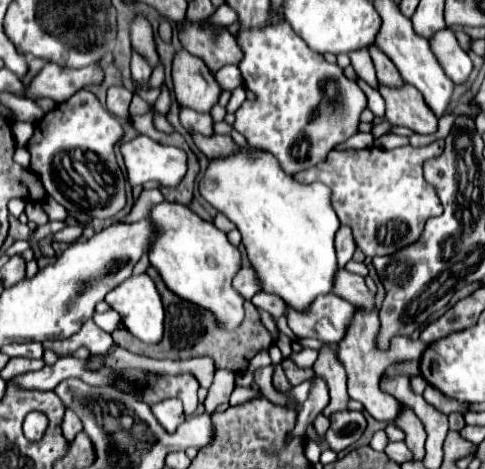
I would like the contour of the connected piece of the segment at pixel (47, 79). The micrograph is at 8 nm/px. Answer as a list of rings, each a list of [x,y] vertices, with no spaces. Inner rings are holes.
[[[100,61],[82,69],[60,67],[58,63],[48,63],[28,85],[30,91],[26,91],[26,97],[30,99],[50,97],[56,103],[62,103],[64,99],[70,99],[82,87],[100,85],[102,81],[104,81],[104,71],[100,67]]]

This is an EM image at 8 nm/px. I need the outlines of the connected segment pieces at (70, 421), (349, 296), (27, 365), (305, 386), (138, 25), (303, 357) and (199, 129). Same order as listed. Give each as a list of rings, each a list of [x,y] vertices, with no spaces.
[[[66,411],[64,421],[62,421],[62,431],[64,431],[64,437],[66,437],[68,441],[74,439],[74,435],[76,435],[78,431],[82,431],[82,421],[80,421],[80,417],[78,417],[74,411]]]
[[[346,269],[338,271],[338,279],[334,281],[334,293],[358,307],[360,311],[372,311],[376,305],[376,295],[370,293],[364,277],[348,273]]]
[[[16,357],[16,359],[10,359],[8,365],[2,369],[2,379],[4,381],[10,381],[14,375],[20,375],[20,373],[26,373],[26,371],[34,371],[34,369],[42,369],[44,367],[44,361],[42,359],[24,359],[24,357]]]
[[[310,379],[310,381],[304,381],[302,385],[298,385],[298,387],[292,387],[292,391],[290,391],[290,395],[298,401],[298,403],[304,403],[306,399],[308,399],[308,393],[310,393],[310,383],[314,383],[314,379]]]
[[[136,17],[136,21],[132,23],[132,45],[134,49],[152,65],[156,67],[158,61],[158,53],[156,53],[156,45],[154,45],[154,31],[152,25],[144,19],[144,17]]]
[[[302,349],[300,353],[296,353],[292,357],[294,357],[294,361],[298,361],[298,365],[312,367],[316,363],[316,359],[318,359],[318,351],[314,351],[314,349]]]
[[[180,109],[180,123],[184,125],[184,129],[188,133],[200,133],[204,137],[210,137],[214,135],[214,121],[208,113],[196,113],[196,111],[190,111],[190,109]]]

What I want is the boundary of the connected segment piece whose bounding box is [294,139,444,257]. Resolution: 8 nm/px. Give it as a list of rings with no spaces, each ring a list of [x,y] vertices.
[[[438,139],[424,147],[396,147],[396,149],[348,149],[330,151],[326,161],[304,169],[294,175],[298,183],[326,183],[332,189],[332,207],[340,223],[350,225],[356,247],[368,257],[392,255],[412,243],[416,243],[424,225],[432,215],[442,213],[442,205],[436,187],[422,175],[426,159],[440,157],[444,151],[444,139]]]

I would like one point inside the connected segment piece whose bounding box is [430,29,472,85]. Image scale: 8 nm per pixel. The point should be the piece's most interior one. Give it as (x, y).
(456, 63)

